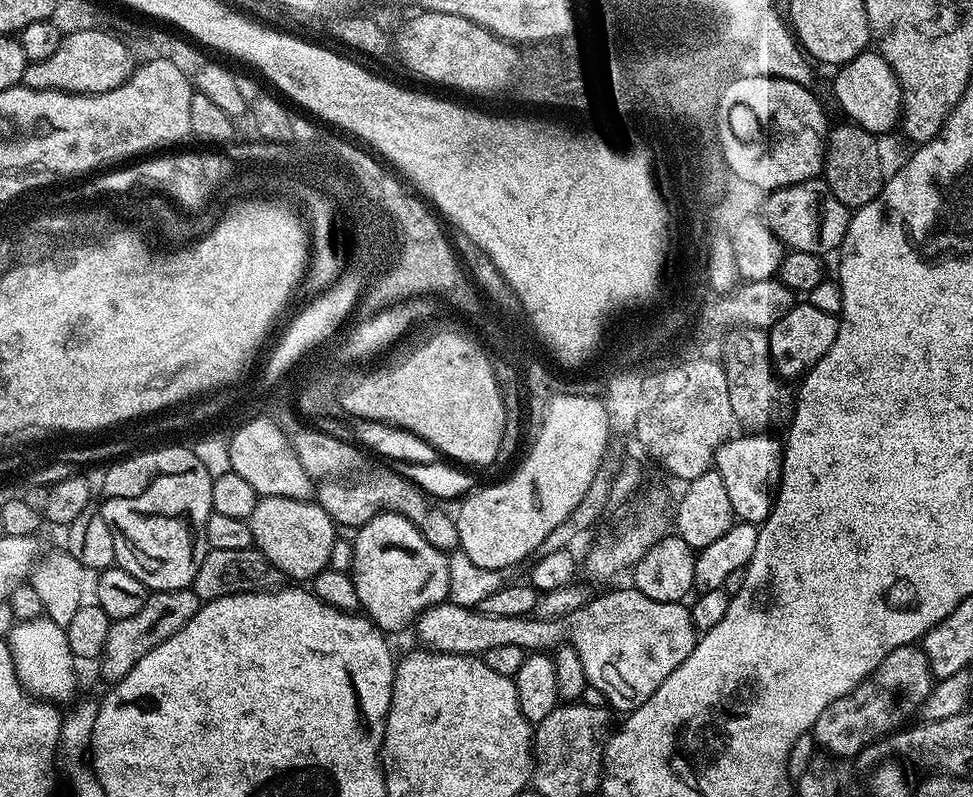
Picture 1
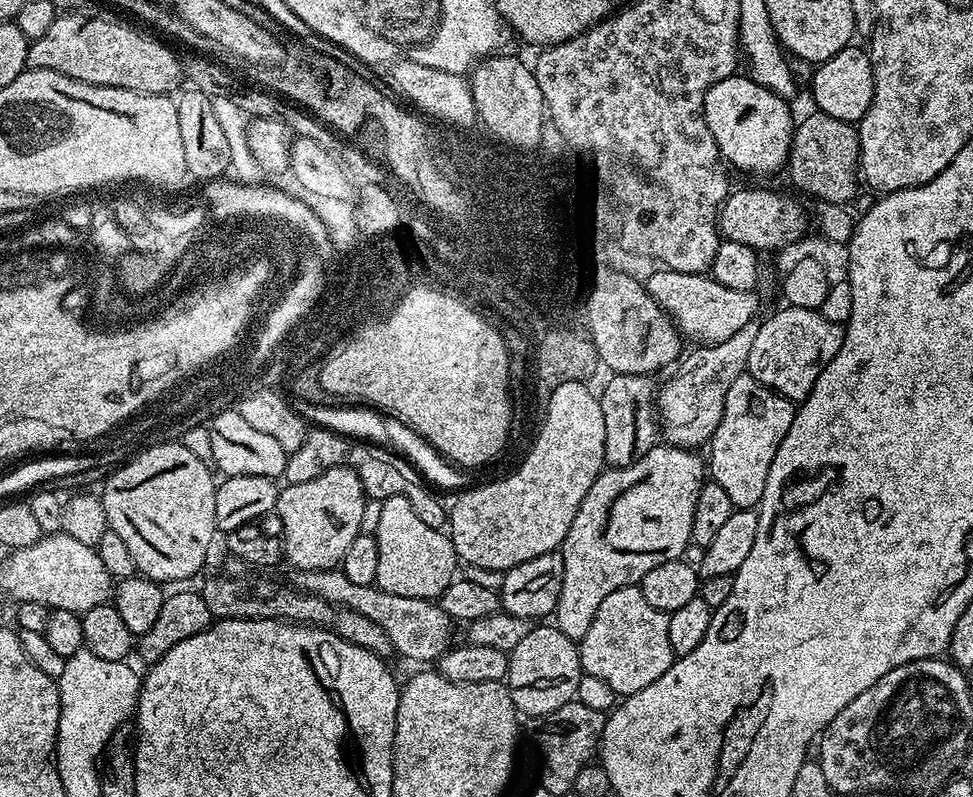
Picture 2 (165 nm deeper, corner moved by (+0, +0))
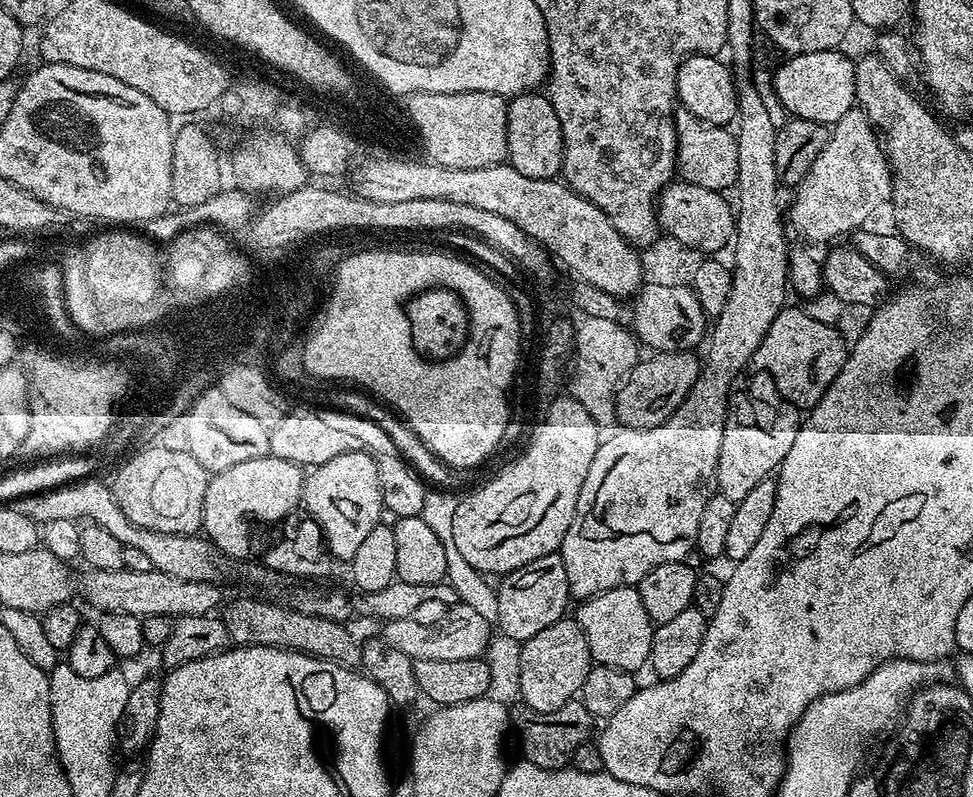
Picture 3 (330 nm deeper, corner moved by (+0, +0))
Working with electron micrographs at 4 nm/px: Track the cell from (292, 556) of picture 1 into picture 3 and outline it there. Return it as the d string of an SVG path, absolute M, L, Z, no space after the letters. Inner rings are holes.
M365 452L338 454L338 458L330 458L330 462L322 462L322 466L311 469L304 478L302 504L308 507L309 514L313 516L309 517L322 530L327 551L337 561L352 561L366 534L381 523L380 512L385 511L374 458Z

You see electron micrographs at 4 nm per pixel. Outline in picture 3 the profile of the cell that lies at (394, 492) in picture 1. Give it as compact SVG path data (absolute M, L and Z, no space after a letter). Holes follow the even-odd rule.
M296 406L298 408L294 409L292 412L289 411L285 414L284 417L280 421L275 423L275 426L271 429L272 437L270 438L270 453L273 456L277 456L278 458L286 458L286 462L294 462L299 468L305 470L311 470L317 468L318 466L322 466L322 462L330 462L330 458L338 458L338 454L350 454L351 452L365 452L366 454L370 454L370 458L374 458L374 462L378 466L378 478L380 479L380 485L382 486L382 498L384 499L385 509L390 513L393 512L393 517L399 518L402 516L418 516L420 511L422 510L422 506L426 502L426 494L429 489L426 487L425 481L422 479L419 472L416 471L415 468L412 467L411 464L408 463L407 460L404 459L403 456L400 455L400 451L398 450L398 446L394 446L394 442L391 438L385 434L384 431L380 429L378 425L374 422L370 422L365 416L355 416L353 412L346 412L343 410L337 410L333 407L321 407L321 406Z

